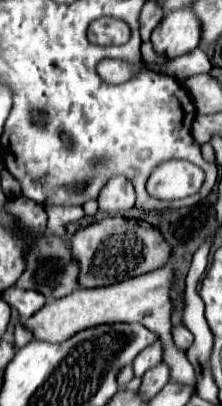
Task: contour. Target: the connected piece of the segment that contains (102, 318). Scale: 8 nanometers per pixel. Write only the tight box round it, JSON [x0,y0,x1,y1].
[24,266,196,386]

